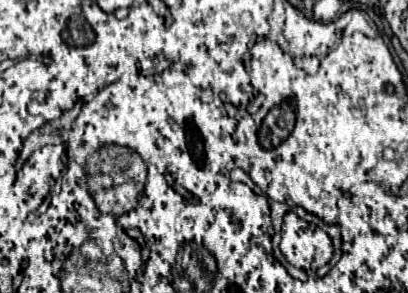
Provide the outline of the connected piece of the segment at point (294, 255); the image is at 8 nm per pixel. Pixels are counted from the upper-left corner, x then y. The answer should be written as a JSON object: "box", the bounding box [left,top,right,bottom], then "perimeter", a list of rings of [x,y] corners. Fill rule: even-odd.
{"box":[280,212,332,274],"perimeter":[[[288,212],[283,218],[280,230],[282,254],[292,266],[302,268],[306,274],[316,272],[332,259],[332,238],[316,224],[304,222],[296,214]]]}

